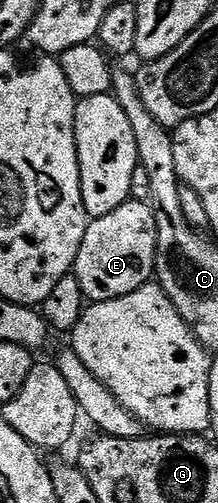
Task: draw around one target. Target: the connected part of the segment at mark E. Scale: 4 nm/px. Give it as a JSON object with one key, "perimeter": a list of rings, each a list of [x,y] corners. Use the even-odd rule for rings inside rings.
{"perimeter":[[[133,198],[124,201],[112,214],[95,216],[86,225],[84,242],[80,242],[80,250],[74,259],[72,274],[80,282],[82,295],[87,301],[115,300],[124,294],[132,294],[140,286],[144,286],[154,276],[154,259],[156,258],[156,222],[149,203]]]}

